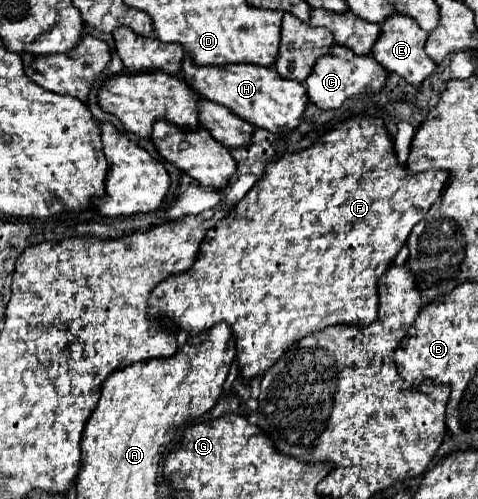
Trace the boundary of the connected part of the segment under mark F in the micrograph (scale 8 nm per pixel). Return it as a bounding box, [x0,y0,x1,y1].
[149,115,449,379]

